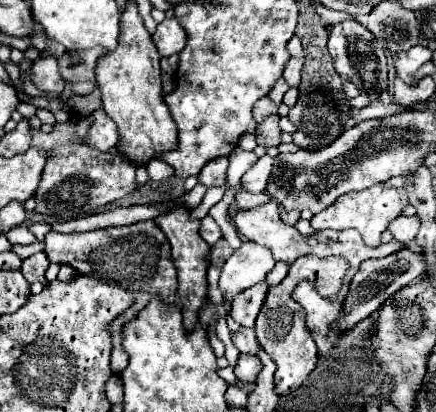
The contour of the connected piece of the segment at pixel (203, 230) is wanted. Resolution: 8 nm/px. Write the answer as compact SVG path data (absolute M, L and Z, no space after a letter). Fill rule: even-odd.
M204 217L204 219L200 221L200 237L202 237L208 245L214 245L214 243L222 237L220 227L216 225L216 221L214 221L212 217Z

